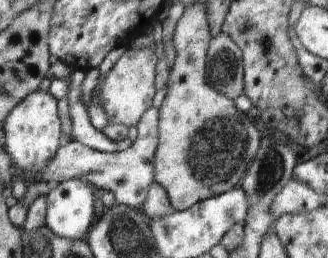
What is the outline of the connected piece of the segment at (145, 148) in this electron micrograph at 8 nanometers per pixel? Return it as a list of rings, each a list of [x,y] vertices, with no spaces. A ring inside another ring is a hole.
[[[150,107],[137,122],[138,136],[132,145],[122,151],[107,153],[94,150],[78,141],[70,140],[60,144],[55,156],[39,174],[39,181],[58,184],[70,179],[83,180],[102,190],[110,190],[114,194],[115,202],[142,210],[148,186],[154,182],[153,154],[158,142],[159,109]]]

